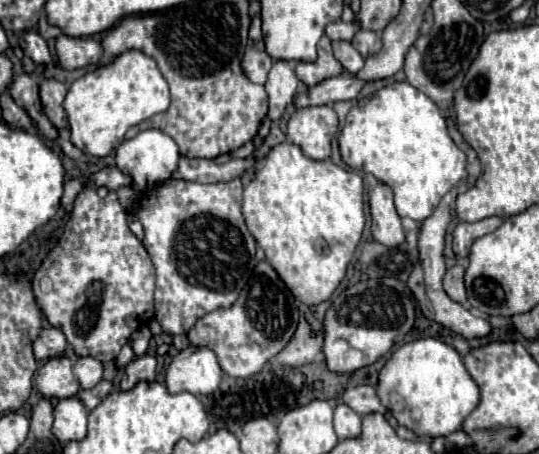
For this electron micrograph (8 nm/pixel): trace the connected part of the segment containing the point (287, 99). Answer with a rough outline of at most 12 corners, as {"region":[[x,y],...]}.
{"region":[[275,61],[265,91],[277,123],[297,91],[289,61]]}

